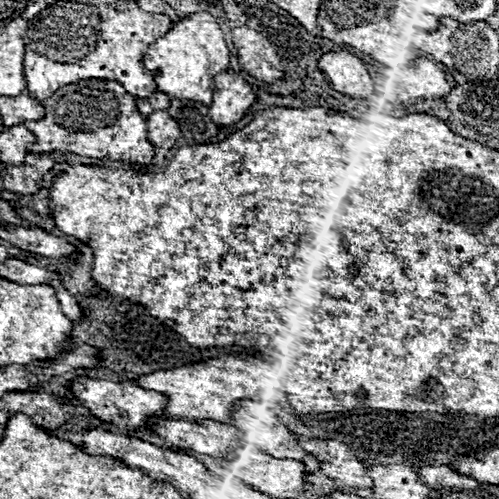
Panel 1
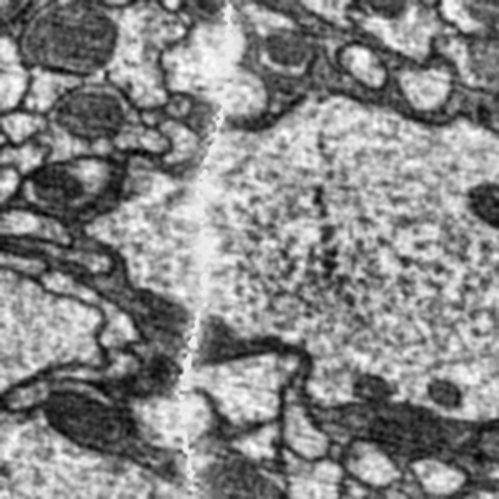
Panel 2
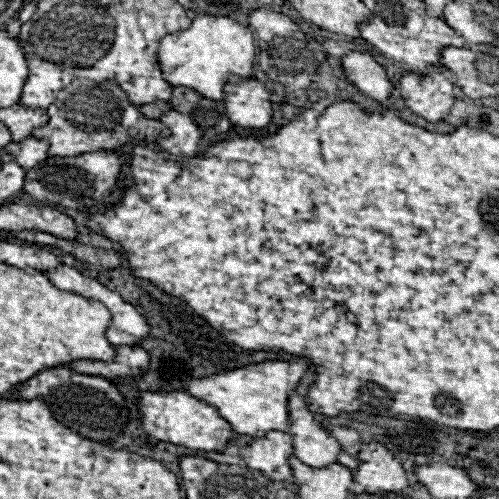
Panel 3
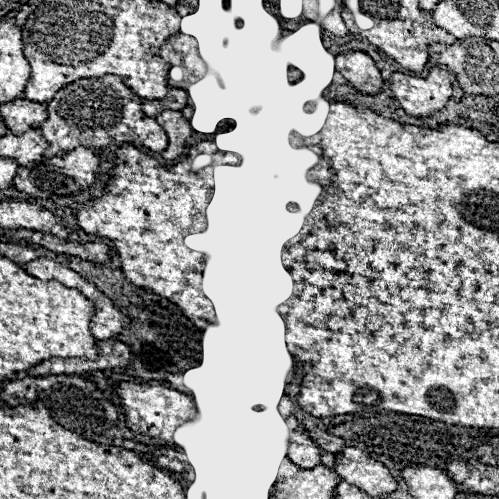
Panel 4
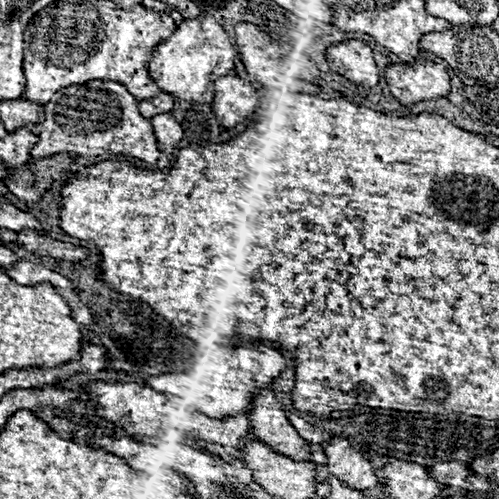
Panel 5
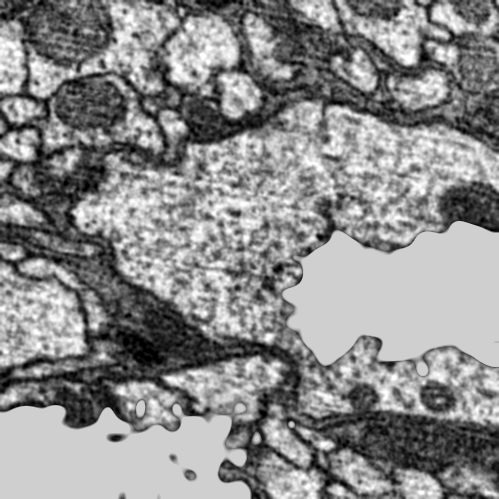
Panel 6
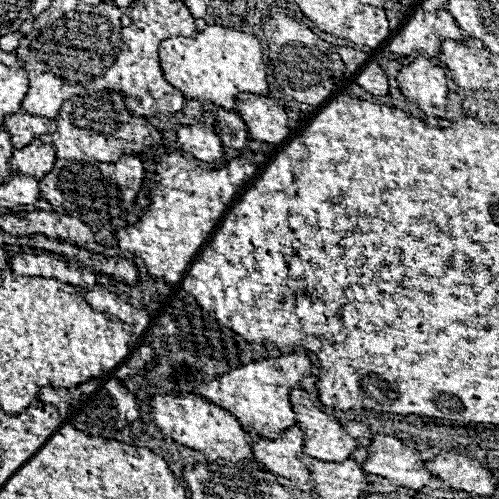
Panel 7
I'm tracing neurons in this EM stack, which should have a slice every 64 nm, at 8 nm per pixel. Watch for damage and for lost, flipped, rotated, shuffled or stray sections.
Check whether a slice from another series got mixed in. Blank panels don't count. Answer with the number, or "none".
none

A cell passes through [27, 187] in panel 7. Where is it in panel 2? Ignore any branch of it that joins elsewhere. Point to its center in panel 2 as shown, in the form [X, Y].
[5, 186]

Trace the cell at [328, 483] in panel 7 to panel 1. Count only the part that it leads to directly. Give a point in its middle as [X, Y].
[281, 479]

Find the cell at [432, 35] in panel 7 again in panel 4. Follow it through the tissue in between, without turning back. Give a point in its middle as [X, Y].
[389, 15]

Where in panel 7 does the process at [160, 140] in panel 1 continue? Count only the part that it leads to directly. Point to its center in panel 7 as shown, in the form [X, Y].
[200, 141]

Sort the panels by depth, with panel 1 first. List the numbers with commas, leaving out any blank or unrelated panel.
1, 5, 6, 4, 2, 3, 7

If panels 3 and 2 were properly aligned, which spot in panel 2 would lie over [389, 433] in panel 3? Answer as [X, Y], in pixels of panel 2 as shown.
[389, 425]

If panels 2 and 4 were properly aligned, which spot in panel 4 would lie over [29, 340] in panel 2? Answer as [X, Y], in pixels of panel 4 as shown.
[29, 332]

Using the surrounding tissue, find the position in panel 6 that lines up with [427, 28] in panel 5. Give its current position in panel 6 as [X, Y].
[425, 34]

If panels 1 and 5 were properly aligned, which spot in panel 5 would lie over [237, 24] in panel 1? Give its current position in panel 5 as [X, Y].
[238, 24]

